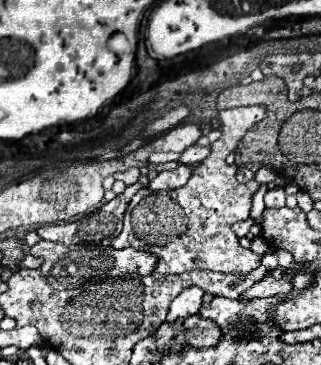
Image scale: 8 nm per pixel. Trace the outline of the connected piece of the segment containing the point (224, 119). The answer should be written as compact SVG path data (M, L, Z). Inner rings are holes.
M261 105L235 107L235 109L221 111L219 113L219 119L223 125L221 137L211 145L211 155L195 167L187 185L183 185L181 189L171 189L171 191L151 191L149 187L141 187L129 201L129 207L125 211L123 231L111 241L111 247L113 249L133 247L133 249L157 255L159 261L155 265L155 273L183 273L193 269L209 269L209 271L221 271L229 275L247 275L249 271L253 271L259 265L261 257L257 257L251 249L243 249L239 245L239 237L233 233L231 223L249 219L251 197L261 187L261 183L257 183L255 179L247 183L239 183L235 177L237 165L227 165L225 157L233 151L233 147L237 147L245 131L263 119L263 115L265 115L265 107Z

